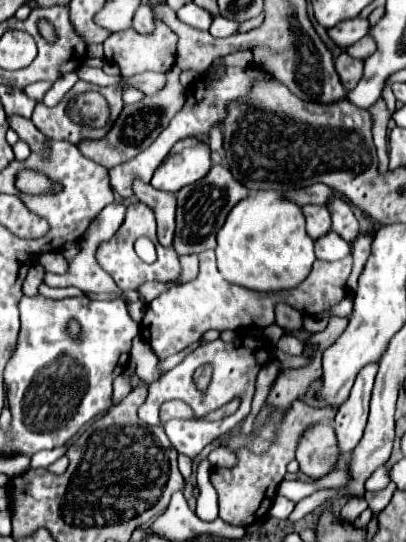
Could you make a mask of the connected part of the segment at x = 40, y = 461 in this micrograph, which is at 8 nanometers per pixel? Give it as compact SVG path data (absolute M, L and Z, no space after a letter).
M66 442L64 446L60 446L60 448L56 448L56 450L36 452L36 454L32 456L32 464L30 464L30 468L48 468L52 462L56 462L58 458L62 458L62 456L66 454L66 448L68 448L68 442Z

